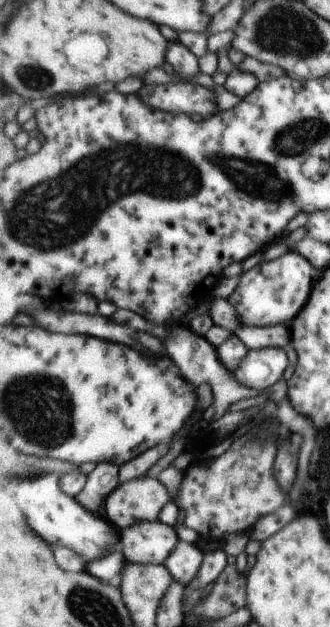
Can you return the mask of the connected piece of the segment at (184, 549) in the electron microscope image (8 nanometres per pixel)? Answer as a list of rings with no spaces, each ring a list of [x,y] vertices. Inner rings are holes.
[[[179,541],[164,565],[175,580],[189,586],[190,582],[197,576],[203,559],[202,546],[193,542]]]

